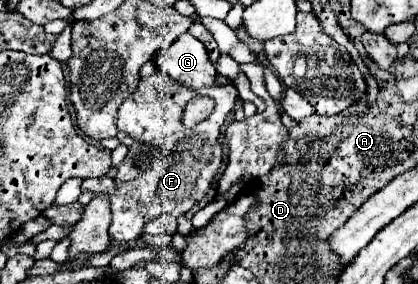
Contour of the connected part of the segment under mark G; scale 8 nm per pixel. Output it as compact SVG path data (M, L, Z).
M188 31L180 35L180 39L172 43L172 47L166 47L164 51L156 53L156 65L172 81L196 91L202 87L218 85L218 71L210 61L206 47Z

